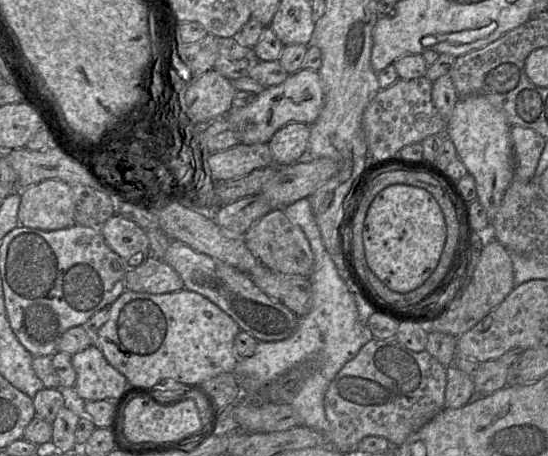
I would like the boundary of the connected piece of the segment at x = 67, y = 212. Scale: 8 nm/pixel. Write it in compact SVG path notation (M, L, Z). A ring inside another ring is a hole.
M48 179L23 189L18 209L19 226L52 231L75 224L75 205L69 184Z

